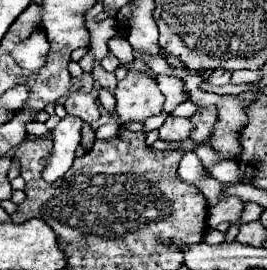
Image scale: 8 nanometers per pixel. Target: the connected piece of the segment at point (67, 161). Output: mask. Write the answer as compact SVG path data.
M65 116L57 124L57 128L51 132L53 134L53 152L51 152L49 164L43 170L43 178L47 182L55 182L71 168L73 158L75 158L75 148L81 142L81 126L83 126L83 120L79 120L75 116Z

